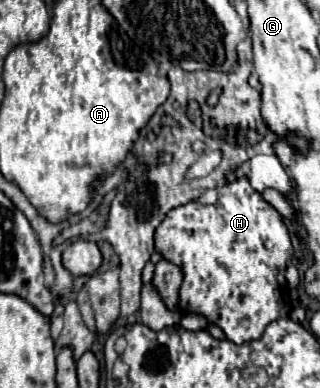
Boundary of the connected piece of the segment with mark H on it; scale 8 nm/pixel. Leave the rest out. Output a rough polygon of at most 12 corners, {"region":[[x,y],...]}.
{"region":[[246,178],[170,210],[180,312],[234,344],[290,314],[292,242]]}

